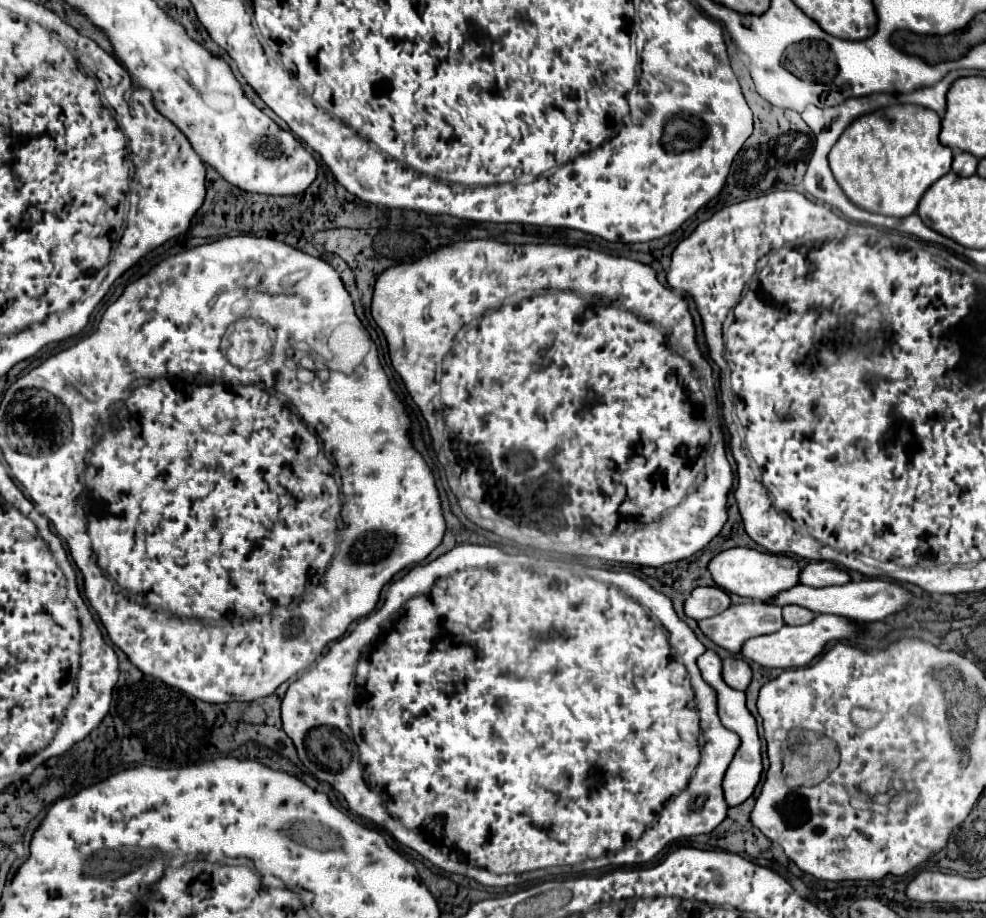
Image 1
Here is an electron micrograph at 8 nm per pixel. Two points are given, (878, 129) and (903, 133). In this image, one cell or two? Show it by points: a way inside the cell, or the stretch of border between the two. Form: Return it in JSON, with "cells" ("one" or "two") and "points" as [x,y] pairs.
{"cells":"one","points":[[891,137]]}

